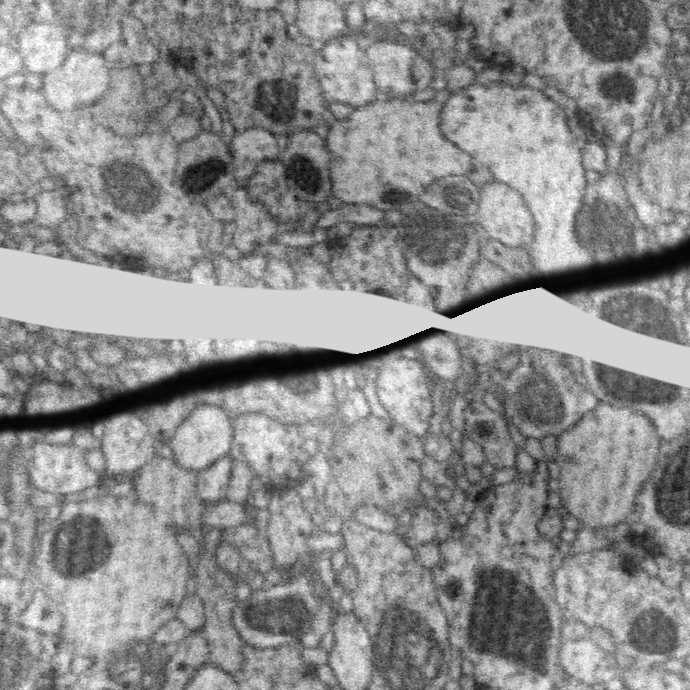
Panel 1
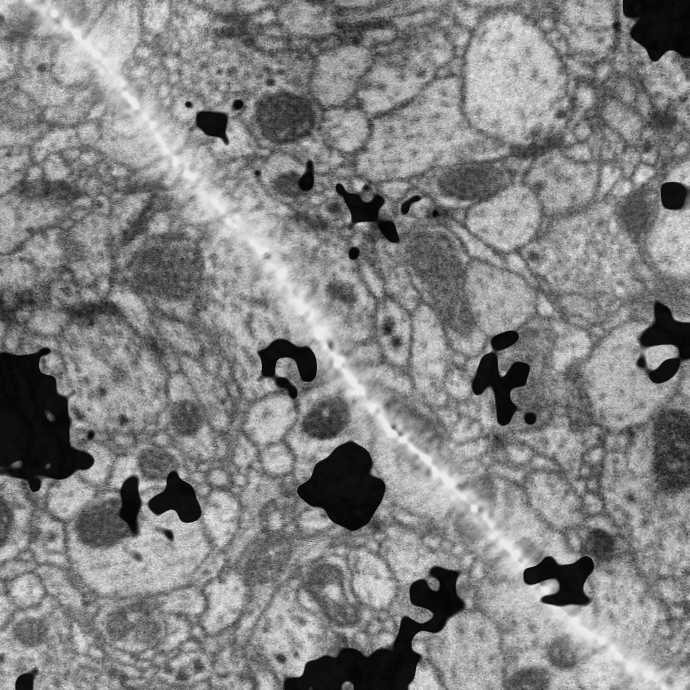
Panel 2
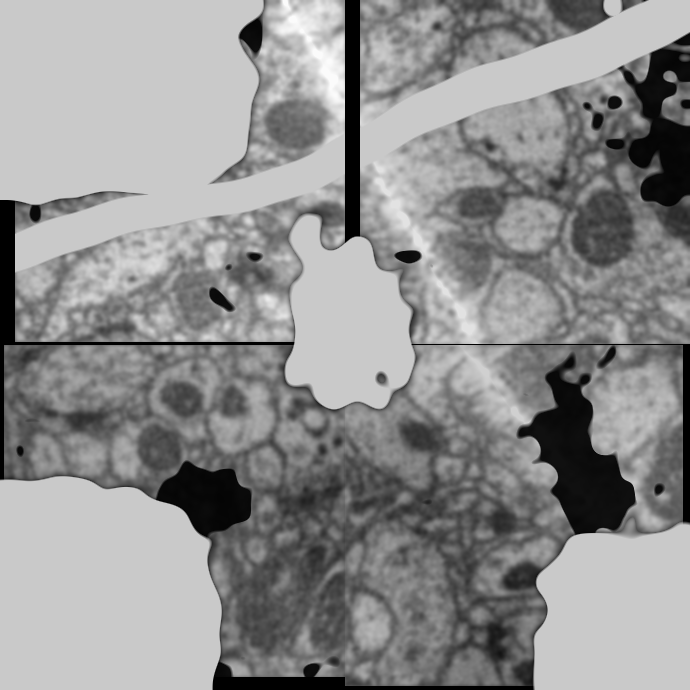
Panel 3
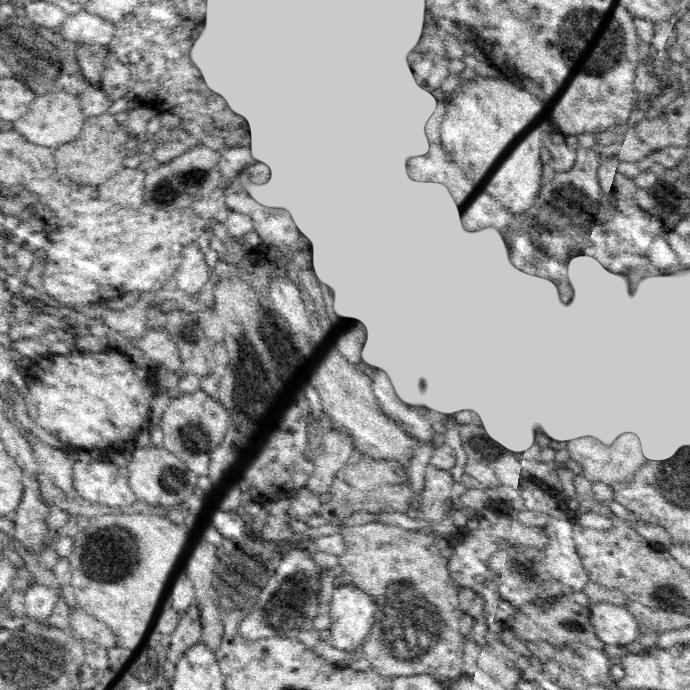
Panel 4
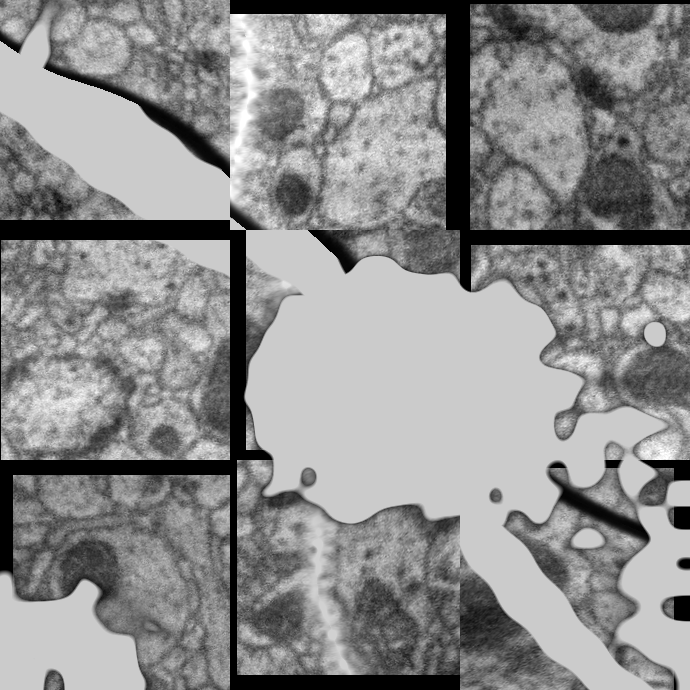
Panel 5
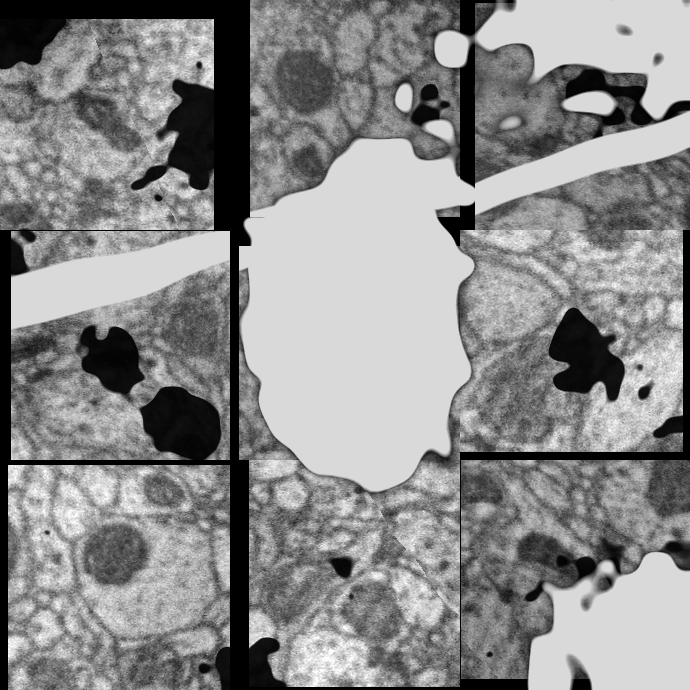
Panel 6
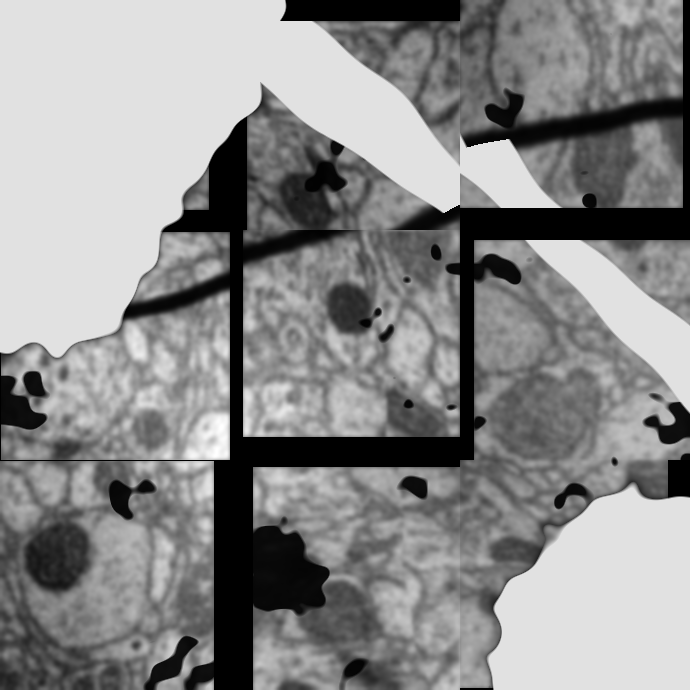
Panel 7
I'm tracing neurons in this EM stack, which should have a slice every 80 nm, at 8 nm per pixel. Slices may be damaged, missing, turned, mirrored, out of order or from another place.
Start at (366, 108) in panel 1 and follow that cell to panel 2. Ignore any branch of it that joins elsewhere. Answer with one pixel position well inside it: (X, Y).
(423, 136)

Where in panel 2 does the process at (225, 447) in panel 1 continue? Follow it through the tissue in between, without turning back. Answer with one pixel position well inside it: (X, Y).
(266, 423)

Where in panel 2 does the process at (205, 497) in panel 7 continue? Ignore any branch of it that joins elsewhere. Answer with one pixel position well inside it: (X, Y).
(275, 460)

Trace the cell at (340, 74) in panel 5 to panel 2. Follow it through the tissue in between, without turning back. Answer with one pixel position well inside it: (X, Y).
(338, 69)

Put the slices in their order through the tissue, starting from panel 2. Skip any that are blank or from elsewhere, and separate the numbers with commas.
2, 6, 7, 3, 4, 5, 1

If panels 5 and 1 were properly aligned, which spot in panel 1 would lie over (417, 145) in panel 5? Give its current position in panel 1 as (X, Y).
(428, 149)

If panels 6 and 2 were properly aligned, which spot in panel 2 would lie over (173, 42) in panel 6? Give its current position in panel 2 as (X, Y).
(202, 58)

